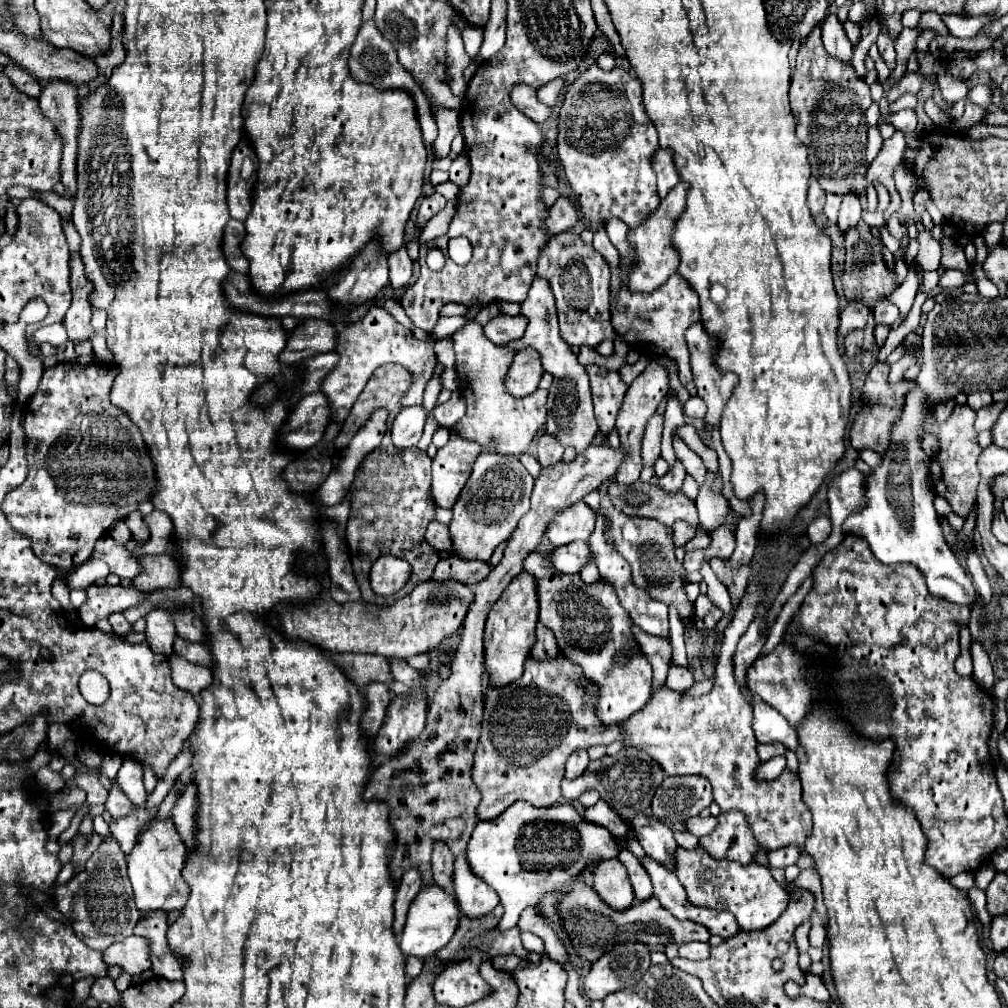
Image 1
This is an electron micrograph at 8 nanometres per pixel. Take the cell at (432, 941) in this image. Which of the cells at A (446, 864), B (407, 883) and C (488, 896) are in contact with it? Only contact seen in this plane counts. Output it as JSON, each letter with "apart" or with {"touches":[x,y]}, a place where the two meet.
{"A":{"touches":[441,887]},"B":{"touches":[407,910]},"C":{"touches":[457,902]}}

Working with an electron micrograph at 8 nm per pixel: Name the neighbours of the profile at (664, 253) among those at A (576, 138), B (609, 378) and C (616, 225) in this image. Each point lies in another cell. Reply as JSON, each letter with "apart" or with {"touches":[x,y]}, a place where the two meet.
{"A":{"touches":[646,216]},"B":"apart","C":{"touches":[625,238]}}

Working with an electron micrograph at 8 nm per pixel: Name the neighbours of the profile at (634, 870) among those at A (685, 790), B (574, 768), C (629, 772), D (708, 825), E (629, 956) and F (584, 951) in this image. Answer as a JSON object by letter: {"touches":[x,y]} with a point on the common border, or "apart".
{"A":"apart","B":"apart","C":"apart","D":"apart","E":"apart","F":{"touches":[644,900]}}

